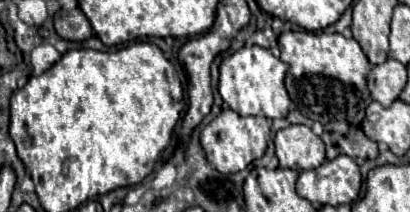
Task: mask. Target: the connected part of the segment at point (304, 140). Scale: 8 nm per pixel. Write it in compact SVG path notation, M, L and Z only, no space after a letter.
M290 124L276 132L276 156L282 168L312 170L326 162L322 140L304 124Z

